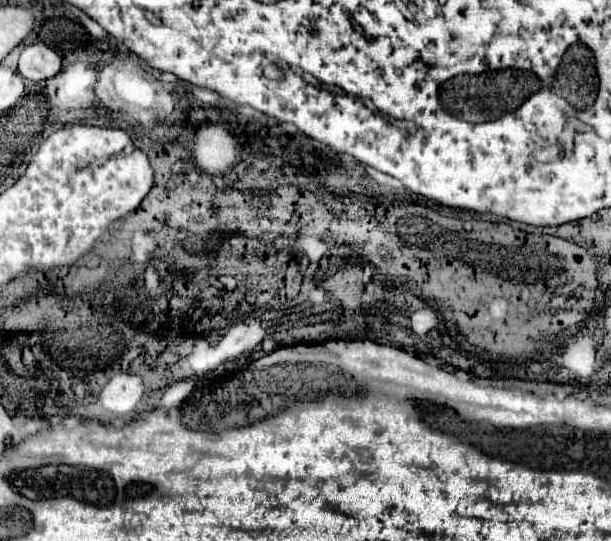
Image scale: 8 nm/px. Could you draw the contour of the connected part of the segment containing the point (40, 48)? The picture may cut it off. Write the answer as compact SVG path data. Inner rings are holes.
M34 43L24 47L20 55L20 75L32 81L50 79L62 68L60 55L46 43Z

